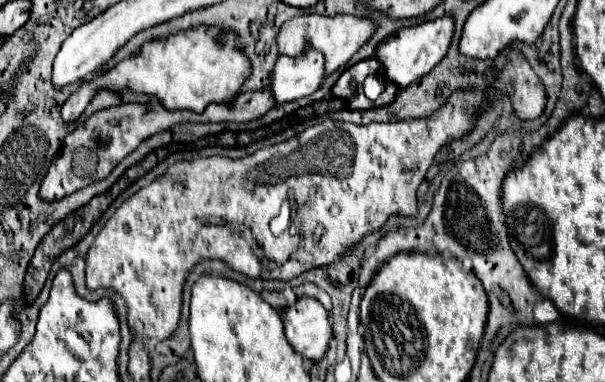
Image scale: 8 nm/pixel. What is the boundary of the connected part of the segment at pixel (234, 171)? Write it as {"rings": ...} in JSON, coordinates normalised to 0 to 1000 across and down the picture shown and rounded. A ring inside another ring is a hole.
{"rings":[[[846,118],[846,123],[840,128],[833,181],[807,217],[807,228],[803,228],[800,238],[797,238],[797,233],[783,233],[783,228],[780,228],[780,233],[750,233],[750,238],[740,249],[737,270],[734,270],[724,291],[717,291],[714,301],[701,306],[701,317],[698,317],[698,306],[694,306],[694,312],[668,312],[668,317],[641,317],[641,322],[608,322],[608,327],[588,327],[588,322],[572,322],[572,317],[549,317],[549,322],[542,327],[542,317],[532,317],[532,322],[526,322],[526,327],[516,327],[516,332],[502,338],[502,343],[493,348],[486,364],[476,364],[476,369],[466,369],[466,374],[436,385],[436,390],[430,390],[430,395],[423,395],[423,401],[417,401],[417,406],[410,406],[410,411],[400,411],[400,416],[377,416],[377,411],[367,411],[367,406],[354,406],[354,411],[331,411],[331,416],[317,416],[317,421],[294,421],[294,427],[288,427],[284,437],[278,437],[278,448],[274,448],[268,463],[261,463],[258,474],[251,474],[245,490],[231,495],[231,500],[228,500],[225,510],[218,510],[215,521],[208,521],[208,526],[192,547],[192,558],[179,573],[179,584],[175,584],[172,599],[159,615],[159,626],[155,626],[155,636],[152,636],[149,657],[145,657],[145,673],[142,673],[142,741],[145,741],[149,757],[188,751],[188,757],[208,783],[208,798],[212,798],[212,846],[215,846],[215,861],[218,861],[218,872],[221,872],[221,893],[238,893],[238,877],[251,877],[255,887],[278,887],[278,882],[291,866],[291,856],[294,856],[294,835],[298,835],[298,814],[301,814],[301,751],[304,751],[304,736],[307,736],[311,715],[321,704],[321,694],[324,694],[327,683],[337,683],[337,678],[364,678],[364,683],[370,683],[380,704],[387,704],[387,709],[393,709],[393,715],[403,715],[403,720],[410,720],[410,725],[420,725],[420,730],[466,730],[466,736],[479,736],[479,730],[499,720],[499,715],[509,709],[509,704],[536,699],[536,694],[552,688],[555,678],[562,678],[565,668],[572,668],[579,652],[585,652],[585,647],[595,636],[595,626],[598,626],[602,615],[608,615],[608,610],[615,610],[615,605],[625,605],[625,599],[638,584],[641,568],[648,568],[648,563],[688,568],[688,500],[691,500],[691,490],[694,490],[694,479],[698,479],[698,469],[701,469],[701,458],[704,458],[704,448],[707,448],[707,437],[711,437],[717,406],[724,401],[724,390],[727,390],[731,380],[737,380],[747,359],[750,359],[750,364],[764,364],[767,353],[774,353],[774,348],[787,332],[787,317],[790,317],[797,285],[803,280],[803,270],[817,275],[817,270],[826,264],[830,254],[840,254],[840,259],[843,259],[853,306],[863,312],[863,317],[889,312],[889,306],[899,296],[899,280],[902,280],[902,238],[899,238],[899,223],[896,223],[893,202],[883,191],[883,181],[876,175],[873,154],[863,144],[863,134],[860,134],[853,118]],[[489,469],[493,469],[493,474],[499,469],[496,484],[516,484],[516,516],[522,516],[522,547],[516,552],[516,573],[509,573],[509,589],[499,594],[499,599],[509,599],[509,605],[499,605],[496,620],[483,620],[483,615],[476,615],[476,610],[469,610],[469,615],[463,615],[463,620],[453,620],[453,615],[443,605],[443,584],[446,584],[446,573],[460,558],[466,526],[479,516],[479,495],[486,490],[483,474],[489,474]],[[387,589],[410,589],[410,599],[413,599],[417,615],[420,615],[423,641],[436,657],[436,678],[440,678],[440,673],[456,673],[456,678],[443,678],[446,688],[436,688],[436,694],[433,694],[430,678],[417,673],[413,662],[410,662],[410,673],[407,673],[407,668],[400,673],[400,652],[397,652],[397,647],[390,652],[390,636],[383,636],[383,641],[354,641],[354,636],[347,631],[347,626],[357,620],[357,615],[350,615],[350,610],[357,610],[357,599],[360,599],[360,605],[364,605],[364,594],[367,594],[367,599],[387,599]]]}

